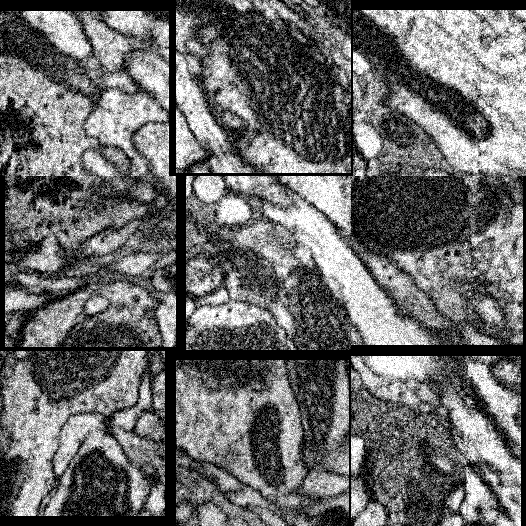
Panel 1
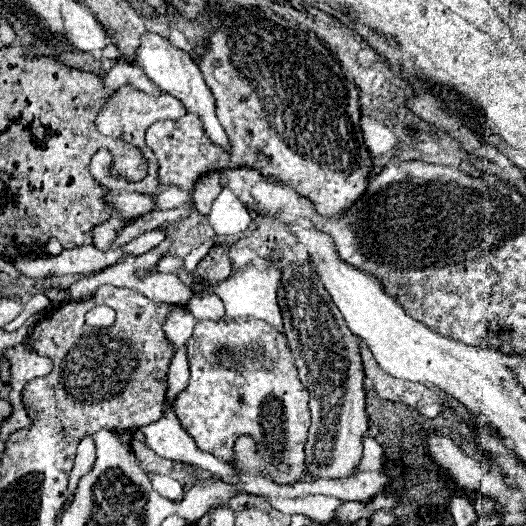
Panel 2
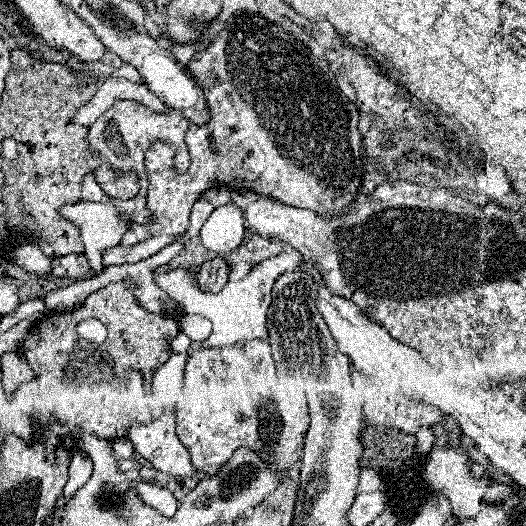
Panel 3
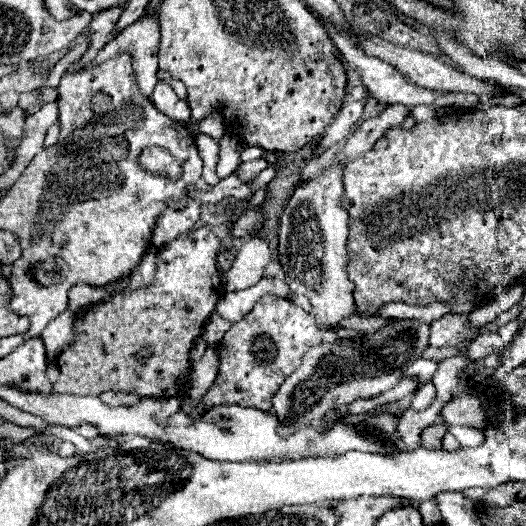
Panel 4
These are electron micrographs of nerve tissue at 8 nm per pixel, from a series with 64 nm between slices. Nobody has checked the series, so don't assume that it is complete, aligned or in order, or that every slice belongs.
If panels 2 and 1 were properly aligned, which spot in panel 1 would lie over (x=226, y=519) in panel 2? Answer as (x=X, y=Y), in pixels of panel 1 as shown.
(x=216, y=523)

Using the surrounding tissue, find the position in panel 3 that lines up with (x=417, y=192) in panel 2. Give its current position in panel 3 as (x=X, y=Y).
(x=413, y=219)

